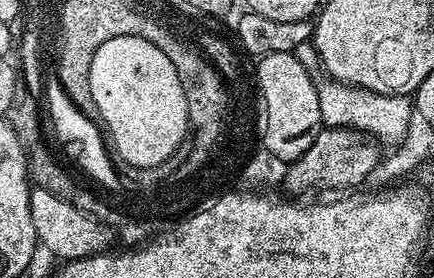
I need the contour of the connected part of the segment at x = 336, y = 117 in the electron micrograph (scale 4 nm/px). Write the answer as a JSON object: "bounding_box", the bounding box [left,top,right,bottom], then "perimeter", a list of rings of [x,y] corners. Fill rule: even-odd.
{"bounding_box":[318,80,411,145],"perimeter":[[[326,80],[318,87],[323,125],[332,128],[354,128],[365,132],[383,145],[399,145],[404,138],[411,114],[411,101],[405,96],[380,95],[342,81]]]}

